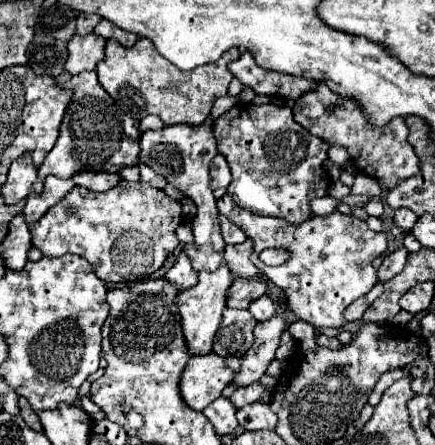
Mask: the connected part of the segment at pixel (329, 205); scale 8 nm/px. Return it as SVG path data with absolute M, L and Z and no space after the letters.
M320 197L310 203L310 209L312 209L312 215L328 215L328 213L336 211L336 205L338 205L338 199Z

